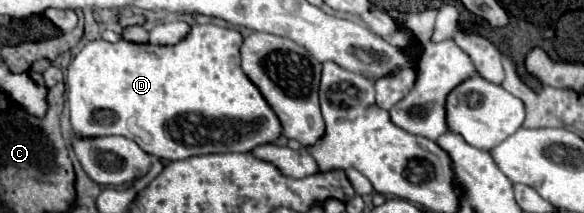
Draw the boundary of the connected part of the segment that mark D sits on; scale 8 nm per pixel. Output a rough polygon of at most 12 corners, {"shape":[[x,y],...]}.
{"shape":[[238,30],[88,42],[74,132],[166,162],[246,154],[282,124]]}

